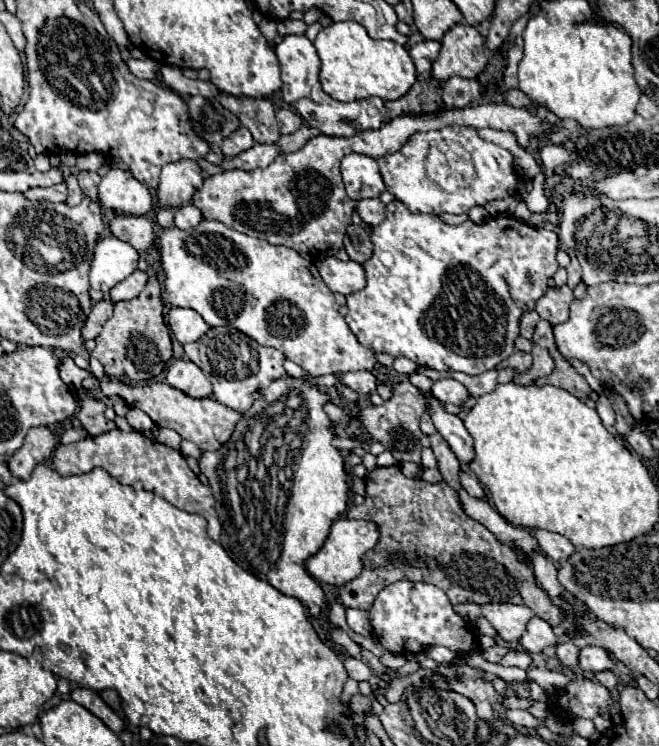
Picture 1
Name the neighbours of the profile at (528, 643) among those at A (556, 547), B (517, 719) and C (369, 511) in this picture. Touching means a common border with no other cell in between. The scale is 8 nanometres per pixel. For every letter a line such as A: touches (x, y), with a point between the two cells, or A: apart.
A: apart
B: apart
C: touches (544, 620)

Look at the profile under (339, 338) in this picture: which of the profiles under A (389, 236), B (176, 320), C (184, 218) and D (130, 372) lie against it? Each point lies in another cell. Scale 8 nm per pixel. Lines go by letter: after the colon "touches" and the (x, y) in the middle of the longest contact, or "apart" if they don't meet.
A: touches (355, 335)
B: touches (195, 312)
C: touches (188, 228)
D: touches (161, 292)

